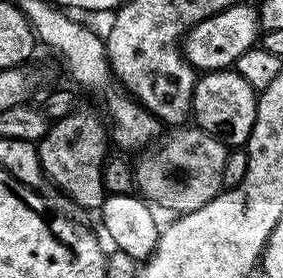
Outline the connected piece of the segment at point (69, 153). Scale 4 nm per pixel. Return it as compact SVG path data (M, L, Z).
M75 110L68 114L68 118L53 121L47 127L46 137L36 144L45 179L49 183L51 180L80 207L92 210L98 210L104 199L102 173L108 159L108 128L99 117L98 120L90 112Z

